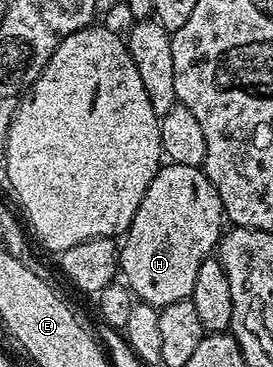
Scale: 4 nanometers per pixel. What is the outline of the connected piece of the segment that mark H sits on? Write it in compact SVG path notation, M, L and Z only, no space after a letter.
M162 164L151 179L139 203L139 211L135 211L135 219L129 224L119 245L119 273L124 284L129 286L130 293L138 302L154 307L192 298L195 271L199 271L206 257L216 250L223 236L221 224L226 224L226 221L225 208L215 187L207 179L204 168Z

